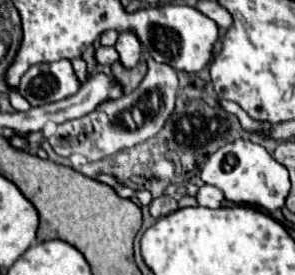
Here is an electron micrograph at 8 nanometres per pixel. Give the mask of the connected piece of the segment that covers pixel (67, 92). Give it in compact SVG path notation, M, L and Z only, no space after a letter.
M69 60L31 66L19 84L19 92L31 106L43 106L73 96L81 88Z

